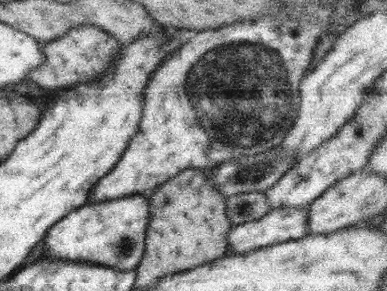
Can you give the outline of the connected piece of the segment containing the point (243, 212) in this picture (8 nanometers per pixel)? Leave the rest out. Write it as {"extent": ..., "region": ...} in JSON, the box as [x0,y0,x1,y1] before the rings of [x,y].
{"extent":[226,192,271,225],"region":[[[249,192],[226,198],[227,217],[232,225],[250,222],[271,211],[264,192]]]}

